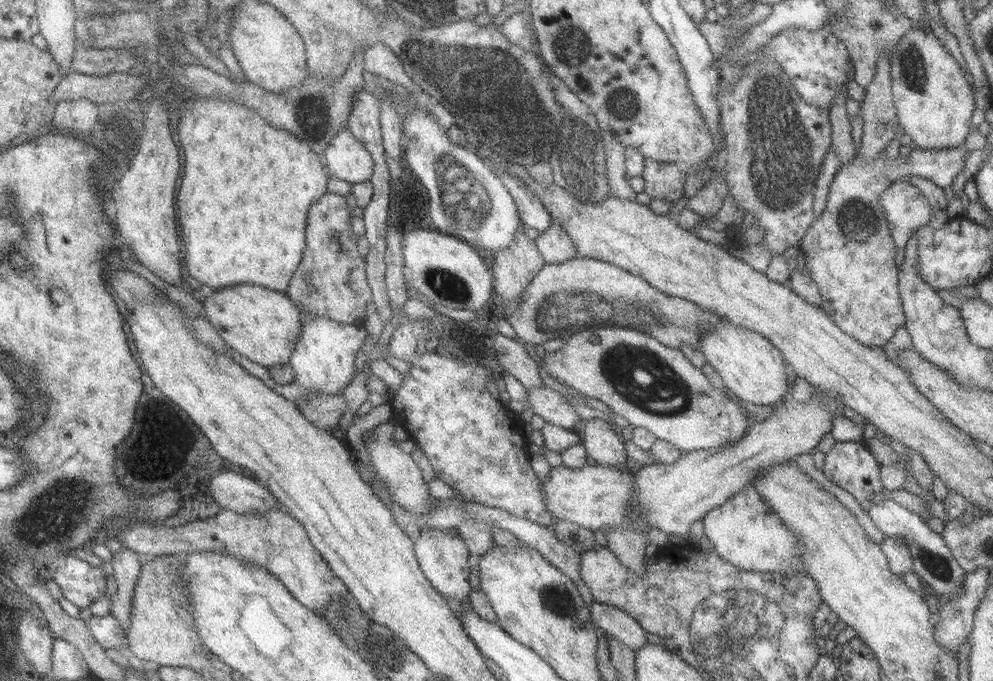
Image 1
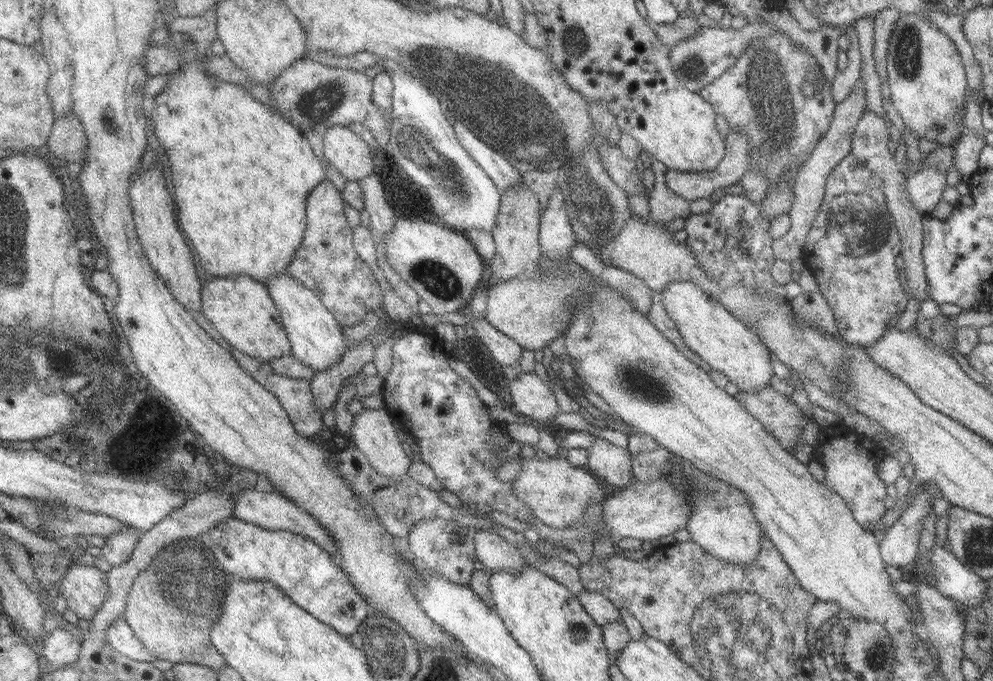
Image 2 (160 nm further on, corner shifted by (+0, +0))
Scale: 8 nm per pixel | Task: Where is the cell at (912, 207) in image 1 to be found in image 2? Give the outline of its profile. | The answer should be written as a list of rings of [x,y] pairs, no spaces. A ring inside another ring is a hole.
[[[924,167],[912,172],[904,180],[904,191],[909,192],[912,204],[923,214],[931,216],[936,204],[942,200],[944,189],[947,187],[944,171],[934,167]]]

